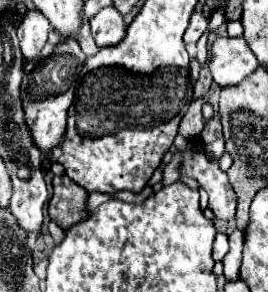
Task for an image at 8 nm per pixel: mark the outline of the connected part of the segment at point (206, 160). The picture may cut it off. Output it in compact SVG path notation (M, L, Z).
M191 138L187 148L185 150L177 150L173 154L173 160L163 168L163 180L161 184L163 186L169 186L173 182L177 182L181 176L189 176L189 178L195 178L199 182L199 186L209 194L209 208L213 210L215 218L221 218L221 220L231 220L235 216L235 208L237 208L237 196L229 184L229 178L227 178L227 172L223 172L219 168L219 160L215 158L209 158L201 146L201 140L199 138Z

